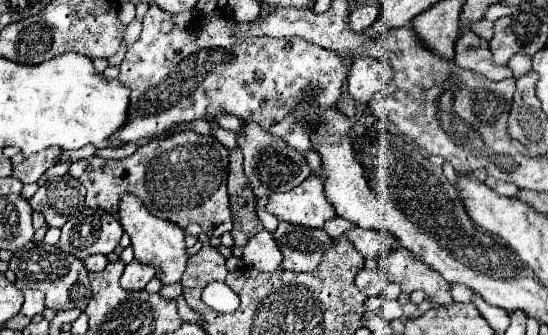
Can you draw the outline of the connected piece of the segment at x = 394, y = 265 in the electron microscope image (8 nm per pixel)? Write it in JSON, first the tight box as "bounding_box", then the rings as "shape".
{"bounding_box":[375,246,451,304],"shape":[[[401,246],[391,248],[383,258],[375,260],[375,266],[379,270],[385,270],[393,282],[401,286],[403,294],[411,294],[415,290],[425,292],[425,296],[433,304],[451,304],[449,284],[439,276],[439,272],[427,268],[427,264],[413,260],[413,256],[403,250]]]}

